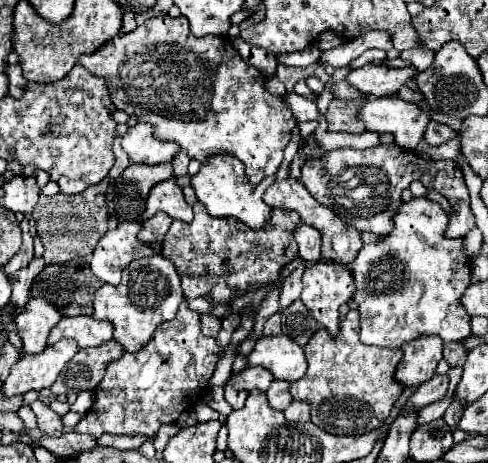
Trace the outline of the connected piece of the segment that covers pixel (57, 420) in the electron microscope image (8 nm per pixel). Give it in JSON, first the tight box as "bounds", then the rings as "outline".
{"bounds":[32,400,64,436],"outline":[[[36,400],[32,406],[32,412],[36,414],[38,418],[38,428],[44,430],[48,436],[62,436],[62,430],[64,430],[64,422],[62,422],[62,416],[52,412],[48,404]]]}

